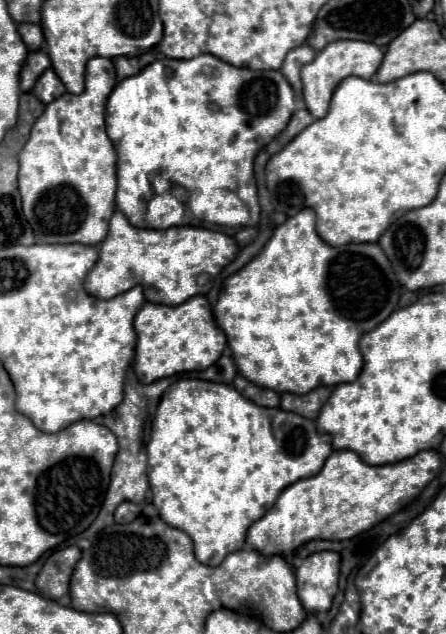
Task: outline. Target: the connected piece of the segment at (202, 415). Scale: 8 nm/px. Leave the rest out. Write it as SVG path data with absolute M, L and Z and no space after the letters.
M179 379L163 393L159 409L155 413L153 427L151 427L151 441L147 443L147 455L149 455L147 475L149 475L151 493L153 493L153 505L159 511L159 517L163 517L163 521L167 521L167 525L175 525L175 529L183 529L193 539L195 557L199 557L199 561L203 561L203 565L219 565L225 559L225 555L243 547L245 533L247 533L249 525L253 521L261 519L275 505L279 493L285 487L293 485L295 481L307 479L307 477L313 477L315 473L319 473L319 469L323 467L323 463L331 455L331 451L333 451L331 439L327 435L319 435L315 429L315 423L311 419L305 419L297 413L289 413L283 409L259 407L259 405L247 401L241 393L237 393L233 387L229 387L225 383L211 383L211 381L199 381L199 379Z

